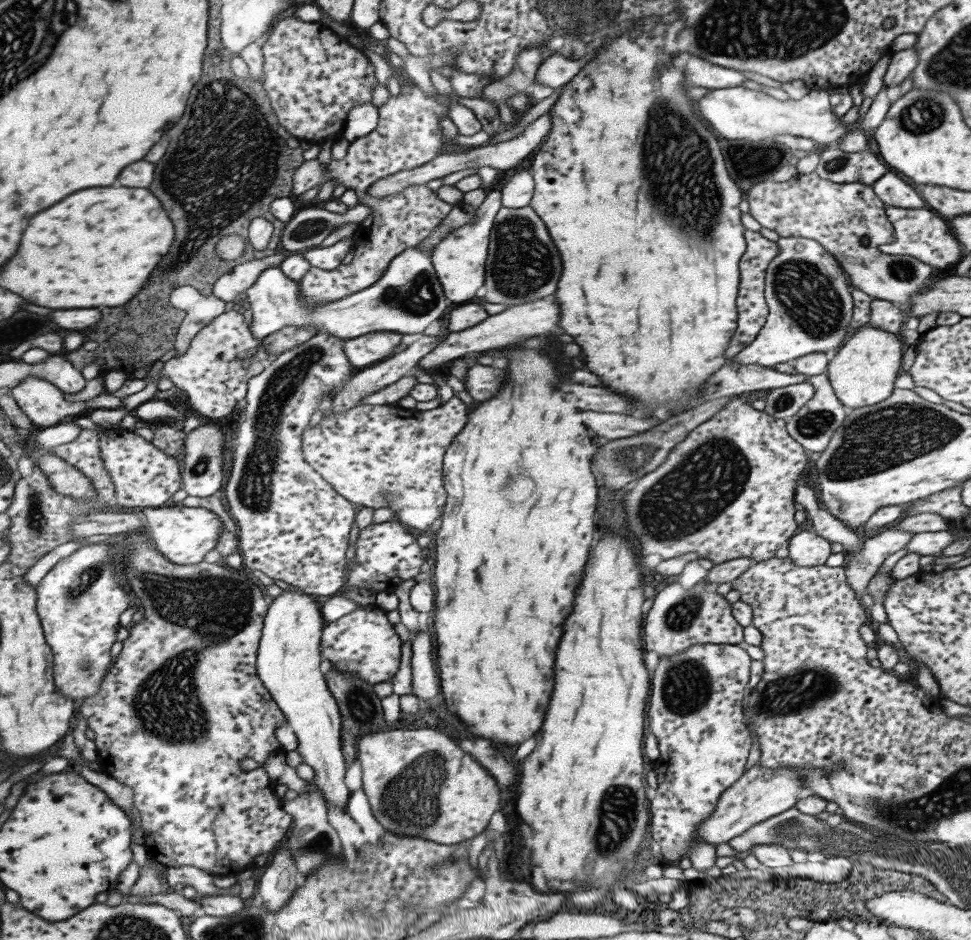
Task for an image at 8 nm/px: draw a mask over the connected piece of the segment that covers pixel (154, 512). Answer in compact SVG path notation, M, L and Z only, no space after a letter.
M182 504L166 505L159 508L139 507L145 516L145 534L167 560L181 565L197 564L212 550L221 534L223 522L213 511L201 507L185 507Z

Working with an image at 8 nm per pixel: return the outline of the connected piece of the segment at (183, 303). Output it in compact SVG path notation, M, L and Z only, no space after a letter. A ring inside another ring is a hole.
M188 285L175 288L169 294L169 305L175 309L183 310L186 314L182 318L181 327L174 339L175 353L172 358L183 356L195 334L216 316L225 312L225 302L212 295L198 294L194 288Z

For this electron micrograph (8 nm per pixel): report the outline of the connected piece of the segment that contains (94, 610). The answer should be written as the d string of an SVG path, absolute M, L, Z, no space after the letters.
M83 545L71 554L60 558L35 585L35 610L47 646L53 652L53 680L59 694L65 694L65 698L75 700L86 699L95 695L99 690L101 679L107 674L107 670L113 663L110 654L111 644L115 642L115 633L119 626L119 614L129 606L129 595L119 586L115 580L114 569L120 569L123 562L114 562L107 546Z

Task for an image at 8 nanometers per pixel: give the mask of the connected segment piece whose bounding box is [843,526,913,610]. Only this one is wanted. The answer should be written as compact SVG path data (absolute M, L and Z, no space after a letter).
M893 526L865 540L858 552L846 557L843 567L847 584L866 610L873 605L873 597L866 591L867 583L887 556L906 547L909 537L913 537L911 532L903 532Z

